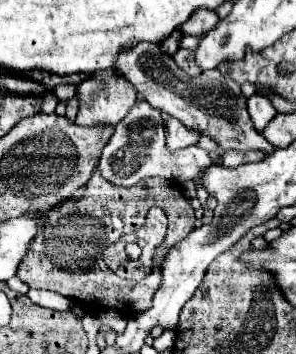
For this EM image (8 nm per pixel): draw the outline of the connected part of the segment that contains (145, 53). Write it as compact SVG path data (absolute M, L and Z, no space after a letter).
M139 42L135 46L125 46L113 66L129 84L137 88L137 92L157 110L167 112L179 120L183 120L189 128L199 130L201 134L211 136L221 144L221 148L233 150L261 150L273 152L273 146L253 128L253 122L247 114L247 100L239 90L239 84L231 78L221 76L219 70L203 72L199 78L189 78L173 58L161 50L159 44Z

